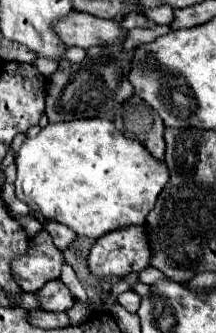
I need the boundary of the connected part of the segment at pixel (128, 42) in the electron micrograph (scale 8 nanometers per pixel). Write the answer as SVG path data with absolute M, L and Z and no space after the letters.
M157 25L154 29L134 28L128 31L128 36L122 46L122 50L127 52L143 44L154 41L156 37L165 35L172 31L170 25Z

